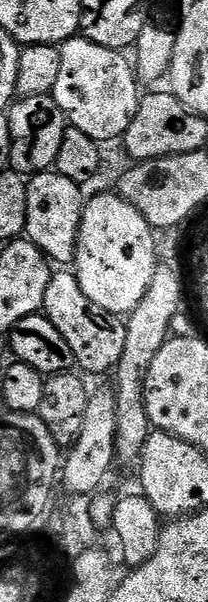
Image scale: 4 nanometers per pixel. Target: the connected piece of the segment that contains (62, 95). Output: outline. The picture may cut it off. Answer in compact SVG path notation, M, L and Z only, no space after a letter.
M84 35L70 38L63 41L61 46L62 58L60 59L60 75L56 79L56 87L52 96L56 103L63 109L69 124L78 128L96 142L122 137L128 131L132 119L138 110L140 100L140 82L136 76L136 69L133 64L125 61L123 54L117 49L100 47L92 43Z

